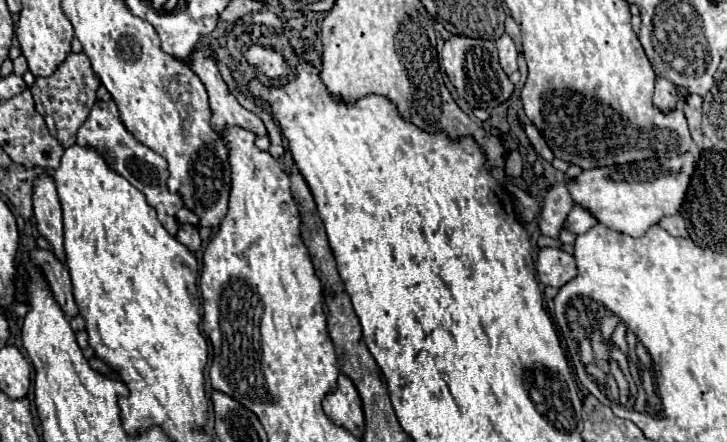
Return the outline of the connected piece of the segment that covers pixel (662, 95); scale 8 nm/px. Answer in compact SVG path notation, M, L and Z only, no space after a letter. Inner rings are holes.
M656 78L656 92L654 92L654 106L660 112L672 112L676 108L676 88L666 78Z

